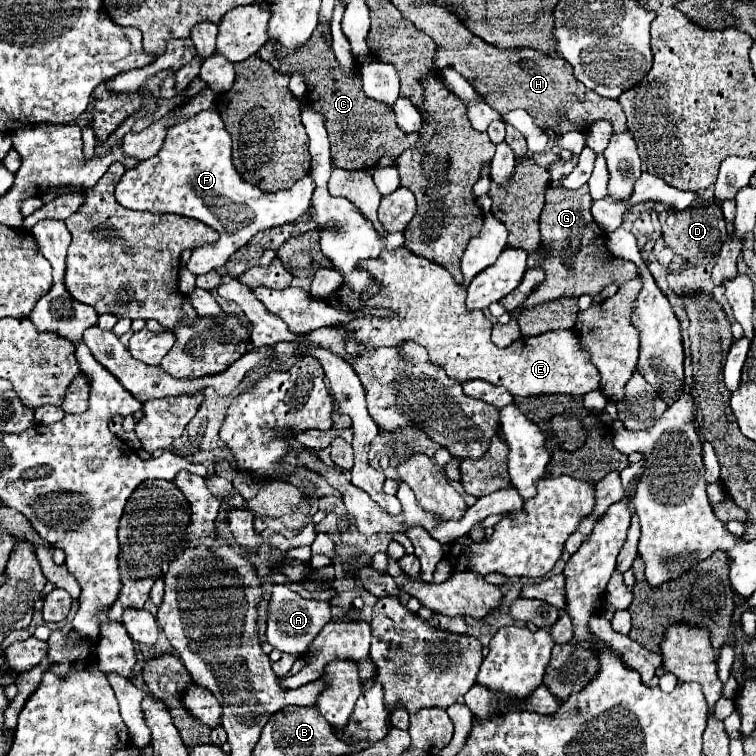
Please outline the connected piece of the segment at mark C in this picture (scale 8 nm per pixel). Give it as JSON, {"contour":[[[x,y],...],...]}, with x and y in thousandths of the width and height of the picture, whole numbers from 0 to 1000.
{"contour":[[[423,30],[418,36],[418,41],[413,44],[413,49],[402,57],[402,62],[392,65],[392,70],[386,70],[386,75],[376,75],[376,78],[362,78],[357,81],[365,94],[370,97],[402,97],[405,102],[405,110],[407,110],[407,134],[399,136],[402,139],[410,139],[413,144],[418,144],[421,149],[426,149],[431,155],[431,171],[434,171],[434,181],[437,181],[437,189],[439,189],[439,210],[444,213],[447,221],[452,224],[489,224],[492,218],[500,216],[500,210],[513,202],[519,208],[526,208],[529,202],[534,202],[537,197],[548,194],[550,187],[553,187],[553,176],[534,176],[526,165],[524,165],[524,157],[521,157],[521,144],[519,139],[505,139],[503,134],[492,134],[481,120],[479,120],[479,112],[476,112],[476,83],[468,81],[468,89],[466,94],[452,94],[450,91],[450,83],[444,81],[444,73],[439,67],[439,52],[437,52],[437,30]]]}

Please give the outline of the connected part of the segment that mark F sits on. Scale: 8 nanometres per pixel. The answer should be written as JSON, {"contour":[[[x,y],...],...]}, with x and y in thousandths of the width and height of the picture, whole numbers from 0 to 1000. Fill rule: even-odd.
{"contour":[[[275,144],[225,168],[212,202],[161,231],[153,245],[153,266],[177,279],[257,287],[288,306],[291,316],[257,329],[249,345],[249,356],[257,364],[267,364],[294,353],[304,337],[323,327],[341,306],[373,300],[405,284],[413,276],[415,250],[418,242],[410,231],[392,239],[384,250],[362,255],[349,255],[325,242],[307,218],[307,184],[296,171],[291,149]]]}

